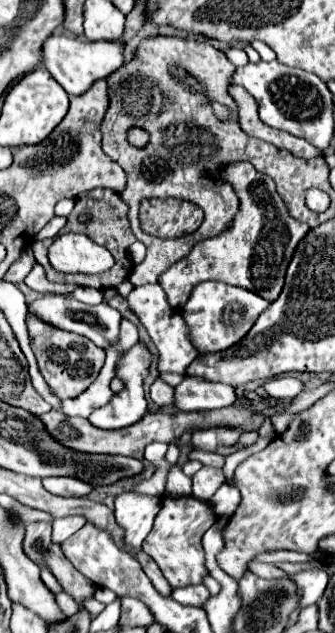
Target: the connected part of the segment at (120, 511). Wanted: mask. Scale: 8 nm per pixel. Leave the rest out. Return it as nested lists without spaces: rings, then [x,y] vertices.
[[[132,491],[116,497],[116,523],[126,529],[126,543],[132,547],[140,547],[142,541],[152,531],[154,517],[158,513],[160,499],[134,495]]]

